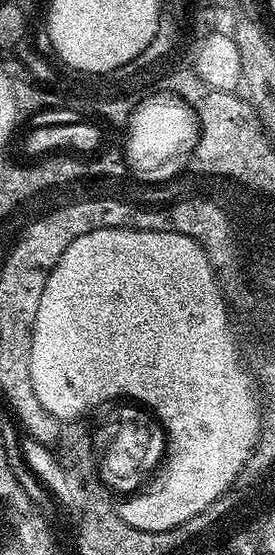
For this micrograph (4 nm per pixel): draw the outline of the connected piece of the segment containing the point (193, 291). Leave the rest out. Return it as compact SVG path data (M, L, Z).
M117 227L115 229L95 229L86 235L78 235L78 239L74 239L74 243L70 243L70 247L66 247L66 251L62 251L62 259L58 259L58 263L50 271L50 275L46 279L46 287L42 287L42 299L38 299L38 315L34 315L34 327L32 328L32 342L30 343L30 359L33 363L33 382L38 387L41 401L45 401L48 409L54 410L59 416L72 417L74 411L86 409L92 400L97 399L104 401L106 396L116 393L137 393L142 395L144 401L152 401L152 406L155 409L160 409L160 413L168 420L168 428L174 431L173 456L168 461L168 471L155 476L155 481L152 485L147 486L143 491L137 492L135 495L128 495L121 500L120 513L123 513L123 518L126 523L130 523L131 527L136 527L139 531L146 532L164 532L170 531L172 528L177 528L180 525L186 524L189 518L196 512L200 512L206 507L210 507L210 503L214 503L225 493L229 492L236 484L236 477L242 471L242 467L246 463L246 455L248 454L248 445L254 439L254 435L250 432L255 422L255 410L253 407L252 396L248 390L247 384L242 379L240 366L234 360L234 350L232 349L232 336L230 331L224 329L224 305L218 304L218 295L216 293L216 285L211 281L208 274L208 261L206 259L206 251L204 246L199 245L194 239L190 239L186 235L178 235L170 231L150 231L149 229L126 229Z

